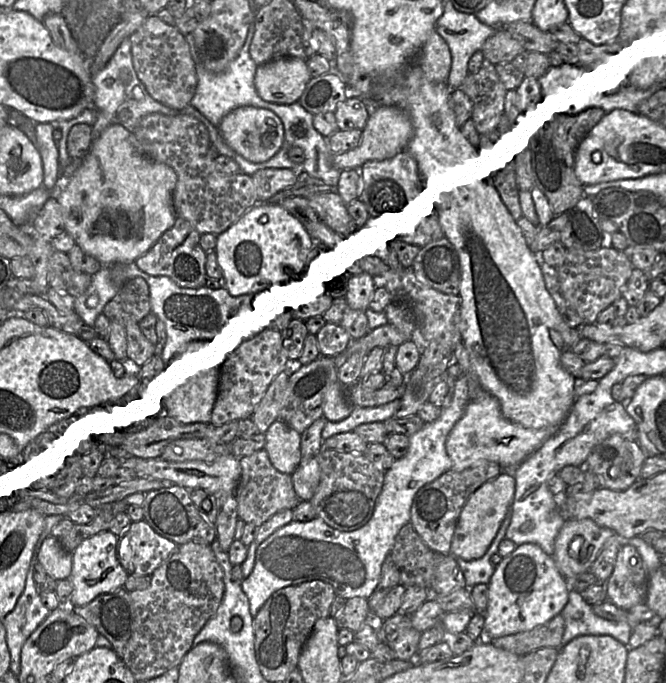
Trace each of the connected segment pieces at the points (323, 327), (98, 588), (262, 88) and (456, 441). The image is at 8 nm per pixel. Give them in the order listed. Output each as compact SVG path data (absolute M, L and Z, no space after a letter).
M320 316L310 326L310 332L316 336L320 355L326 357L334 357L343 352L351 341L344 328Z
M103 530L85 538L71 553L72 568L69 578L72 584L72 593L69 603L61 603L58 608L74 609L91 602L100 594L110 593L123 585L129 576L120 564L116 555L118 536L111 531Z
M289 56L258 66L254 84L264 101L287 105L299 101L311 78L307 61Z
M461 339L456 344L453 357L461 374L466 375L468 399L461 418L452 427L446 439L446 452L452 461L451 470L461 472L480 462L495 462L503 469L515 469L558 431L560 425L534 429L505 418L496 397L483 389L472 372L469 356Z

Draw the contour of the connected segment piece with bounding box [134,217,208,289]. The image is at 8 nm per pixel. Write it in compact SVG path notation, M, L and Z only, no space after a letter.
M177 217L174 225L165 231L157 242L134 263L148 275L169 277L181 288L204 287L208 280L205 269L207 253L200 246L200 236L201 234L187 220Z

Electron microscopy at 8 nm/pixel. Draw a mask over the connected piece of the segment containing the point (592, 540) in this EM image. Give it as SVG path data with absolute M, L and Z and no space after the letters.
M590 518L566 519L554 545L553 559L565 579L588 572L613 530L597 525Z

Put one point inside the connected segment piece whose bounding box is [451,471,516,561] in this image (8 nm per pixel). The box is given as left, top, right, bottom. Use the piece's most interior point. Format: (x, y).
(480, 519)

